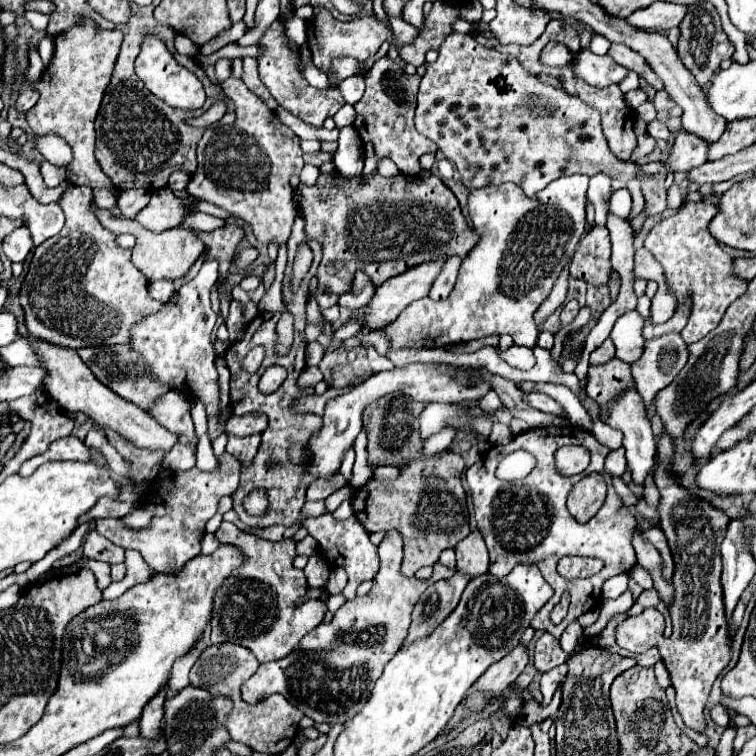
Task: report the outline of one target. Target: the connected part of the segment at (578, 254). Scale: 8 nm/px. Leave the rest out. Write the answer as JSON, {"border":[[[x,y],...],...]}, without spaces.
{"border":[[[593,228],[579,242],[571,258],[571,276],[593,286],[607,286],[611,278],[611,242],[607,228]]]}

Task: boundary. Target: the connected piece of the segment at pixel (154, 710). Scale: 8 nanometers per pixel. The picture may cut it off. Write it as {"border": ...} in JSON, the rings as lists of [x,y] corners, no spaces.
{"border":[[[167,686],[161,688],[161,692],[155,694],[153,700],[147,702],[143,714],[141,714],[141,734],[143,738],[155,738],[157,730],[161,726],[161,718],[163,718],[163,704],[167,700]]]}

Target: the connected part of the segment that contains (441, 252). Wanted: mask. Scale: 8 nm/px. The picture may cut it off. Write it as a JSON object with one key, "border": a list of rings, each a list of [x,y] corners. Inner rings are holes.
{"border":[[[359,174],[349,180],[349,192],[343,190],[343,180],[335,182],[335,192],[325,190],[329,188],[325,182],[323,186],[319,182],[313,186],[305,186],[301,182],[293,186],[293,196],[297,196],[297,210],[305,220],[305,232],[309,238],[315,238],[323,246],[323,260],[317,272],[321,292],[349,292],[355,270],[367,270],[373,286],[381,286],[385,280],[389,280],[389,276],[397,276],[421,262],[433,262],[433,258],[449,256],[465,258],[479,242],[479,236],[467,226],[457,198],[435,174],[427,178],[407,174],[395,174],[391,178],[383,178],[381,174]]]}

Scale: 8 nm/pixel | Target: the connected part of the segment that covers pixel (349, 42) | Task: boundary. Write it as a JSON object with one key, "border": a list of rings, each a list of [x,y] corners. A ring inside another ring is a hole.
{"border":[[[315,6],[313,18],[307,22],[307,46],[311,50],[313,64],[323,72],[327,72],[327,68],[331,66],[331,60],[335,56],[353,56],[359,62],[365,62],[369,56],[373,56],[379,50],[379,46],[383,42],[395,44],[393,32],[383,20],[379,20],[375,16],[359,16],[349,22],[339,22],[331,16],[331,12],[327,8]]]}

